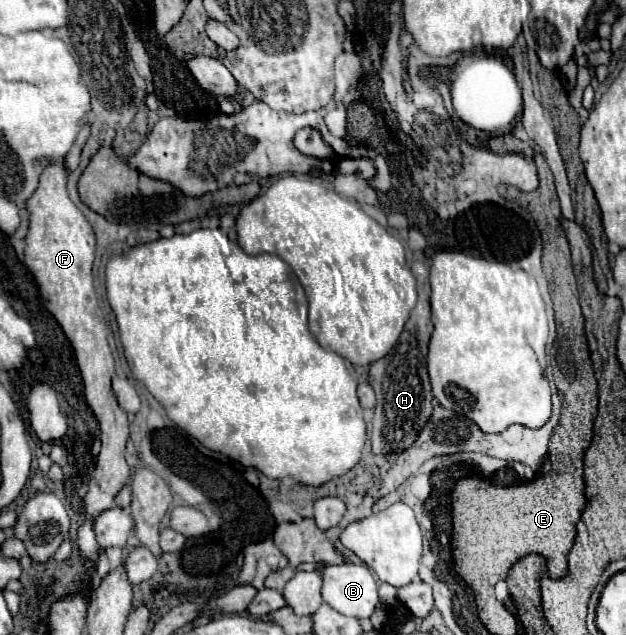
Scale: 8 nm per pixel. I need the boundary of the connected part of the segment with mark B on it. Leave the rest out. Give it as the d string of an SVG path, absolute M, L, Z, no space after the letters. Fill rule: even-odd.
M328 565L322 577L322 599L338 613L364 619L378 607L378 585L366 565Z

